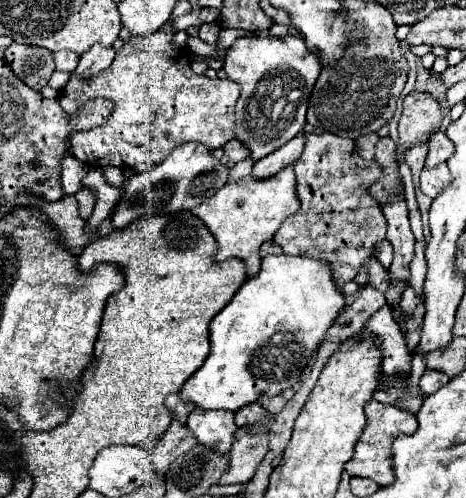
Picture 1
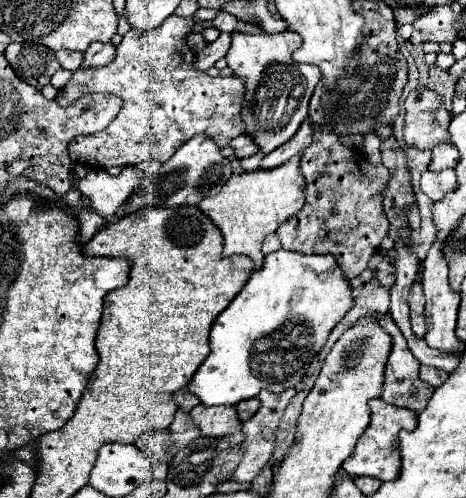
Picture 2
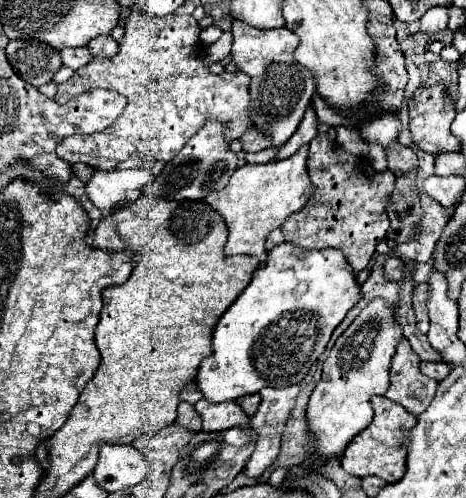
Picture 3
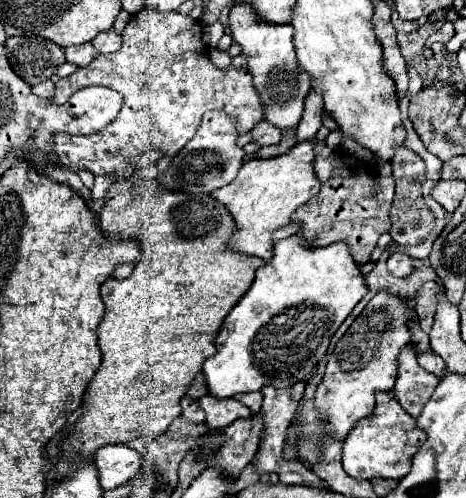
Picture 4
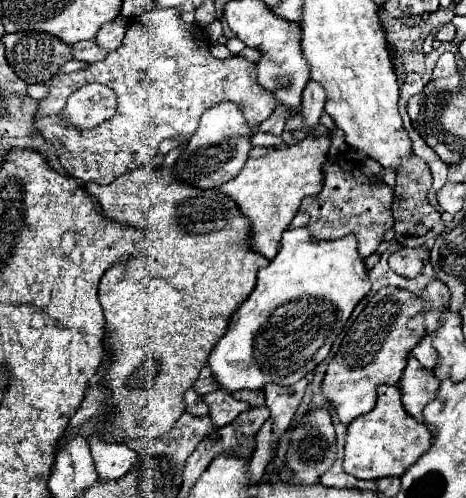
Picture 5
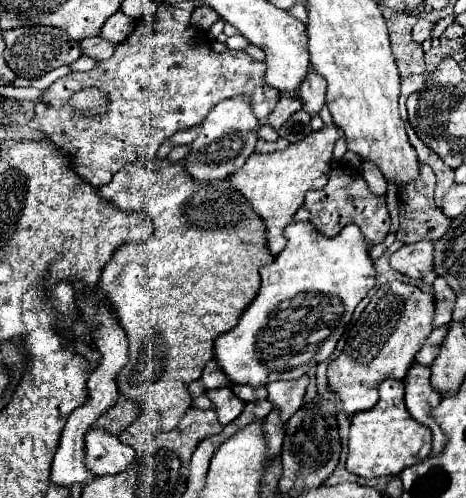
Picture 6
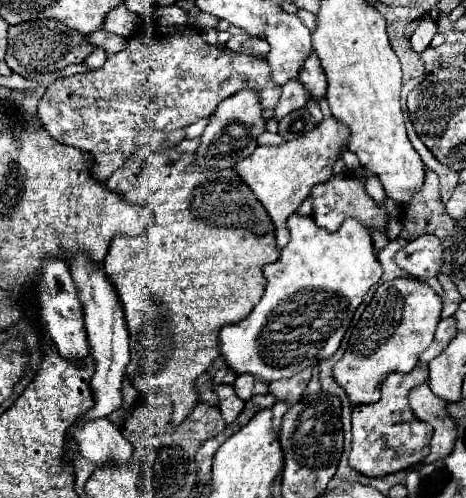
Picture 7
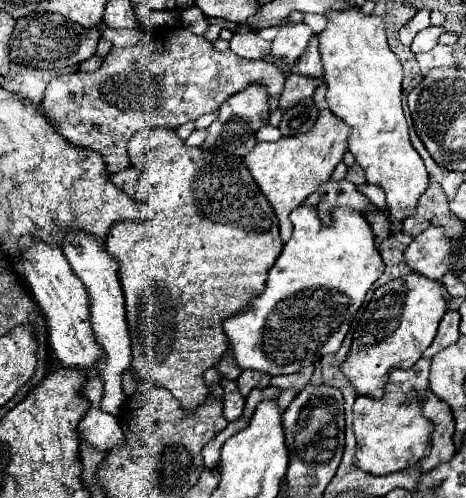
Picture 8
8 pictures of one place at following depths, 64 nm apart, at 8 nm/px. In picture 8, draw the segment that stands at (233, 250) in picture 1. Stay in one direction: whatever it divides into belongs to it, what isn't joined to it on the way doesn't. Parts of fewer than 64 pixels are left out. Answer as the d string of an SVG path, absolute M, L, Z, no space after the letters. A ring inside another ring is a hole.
M322 110L314 128L310 132L288 136L278 142L260 142L256 148L244 156L244 166L256 180L260 192L264 192L264 198L268 204L272 204L272 210L276 212L278 226L280 226L280 240L286 242L292 234L292 224L288 220L288 214L298 208L322 182L328 182L336 164L342 160L348 144L350 128L346 122L336 118L330 110Z

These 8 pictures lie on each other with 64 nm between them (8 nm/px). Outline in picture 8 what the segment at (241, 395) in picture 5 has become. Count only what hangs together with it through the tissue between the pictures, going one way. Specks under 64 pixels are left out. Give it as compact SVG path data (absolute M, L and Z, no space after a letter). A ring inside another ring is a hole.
M244 370L244 372L240 374L240 378L238 378L238 388L240 388L240 392L242 392L244 396L248 396L248 394L258 386L260 376L262 376L262 374L258 374L258 372L254 372L254 370Z

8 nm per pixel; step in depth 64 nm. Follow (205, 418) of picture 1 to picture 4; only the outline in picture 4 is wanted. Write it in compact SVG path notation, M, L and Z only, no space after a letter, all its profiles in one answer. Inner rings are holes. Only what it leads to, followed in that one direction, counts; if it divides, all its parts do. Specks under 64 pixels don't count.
M204 396L198 400L200 408L206 412L206 426L212 430L226 428L238 418L248 418L252 412L238 400L228 398L228 400L218 400L214 396Z

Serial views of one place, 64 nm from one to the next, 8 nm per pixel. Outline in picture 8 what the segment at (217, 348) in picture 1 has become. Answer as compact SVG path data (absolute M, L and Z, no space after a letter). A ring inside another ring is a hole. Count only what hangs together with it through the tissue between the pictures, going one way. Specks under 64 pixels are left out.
M298 206L290 214L290 222L294 226L292 238L284 244L276 264L268 270L266 290L250 304L252 308L248 308L248 312L224 320L222 328L228 338L228 348L242 370L256 370L270 376L294 374L340 348L346 332L350 330L350 320L354 320L354 314L362 306L370 286L382 276L384 262L376 250L372 228L364 216L348 208L338 208L332 212L332 218L332 226L322 226L316 208Z

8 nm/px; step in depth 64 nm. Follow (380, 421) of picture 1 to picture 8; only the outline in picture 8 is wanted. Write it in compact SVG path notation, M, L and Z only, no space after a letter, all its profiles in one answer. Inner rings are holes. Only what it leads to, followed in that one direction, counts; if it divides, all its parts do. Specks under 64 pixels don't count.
M420 358L410 370L394 370L380 400L358 396L354 402L354 464L368 474L392 474L414 466L430 452L432 422L420 412L420 392L428 388L430 358Z

